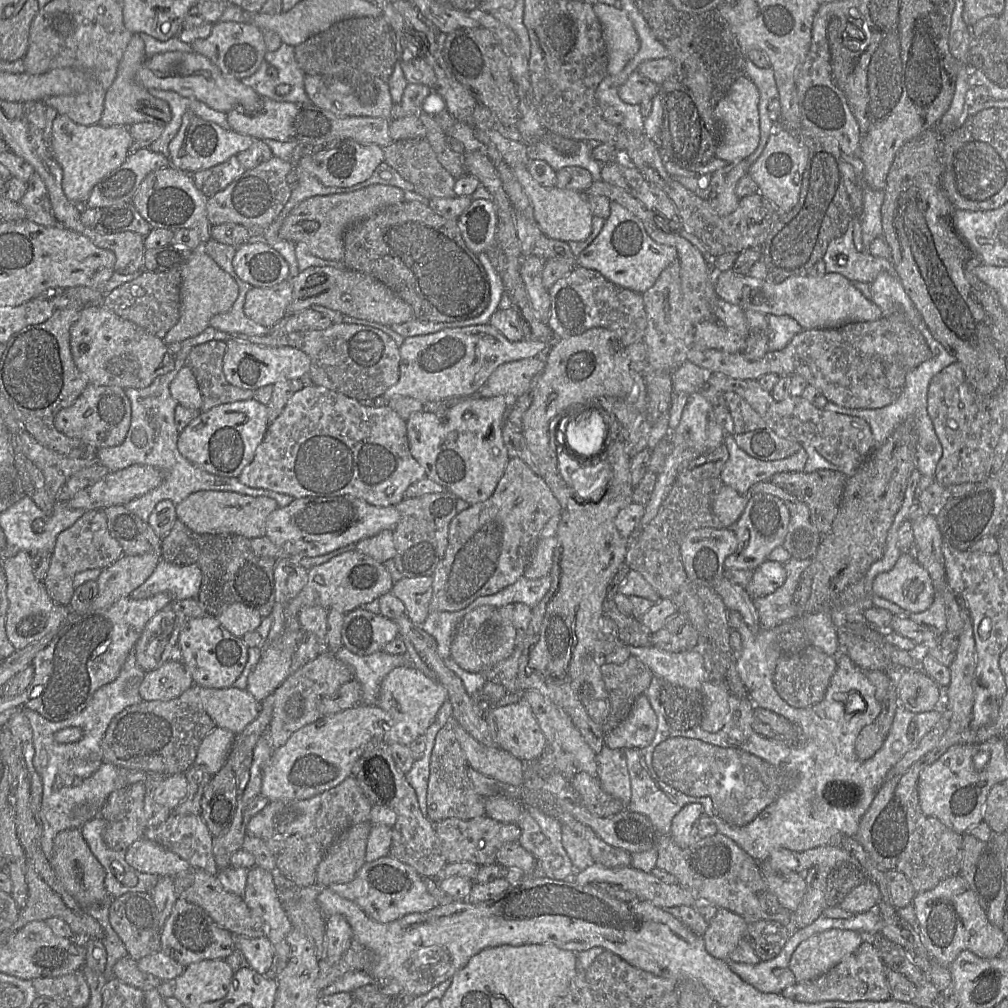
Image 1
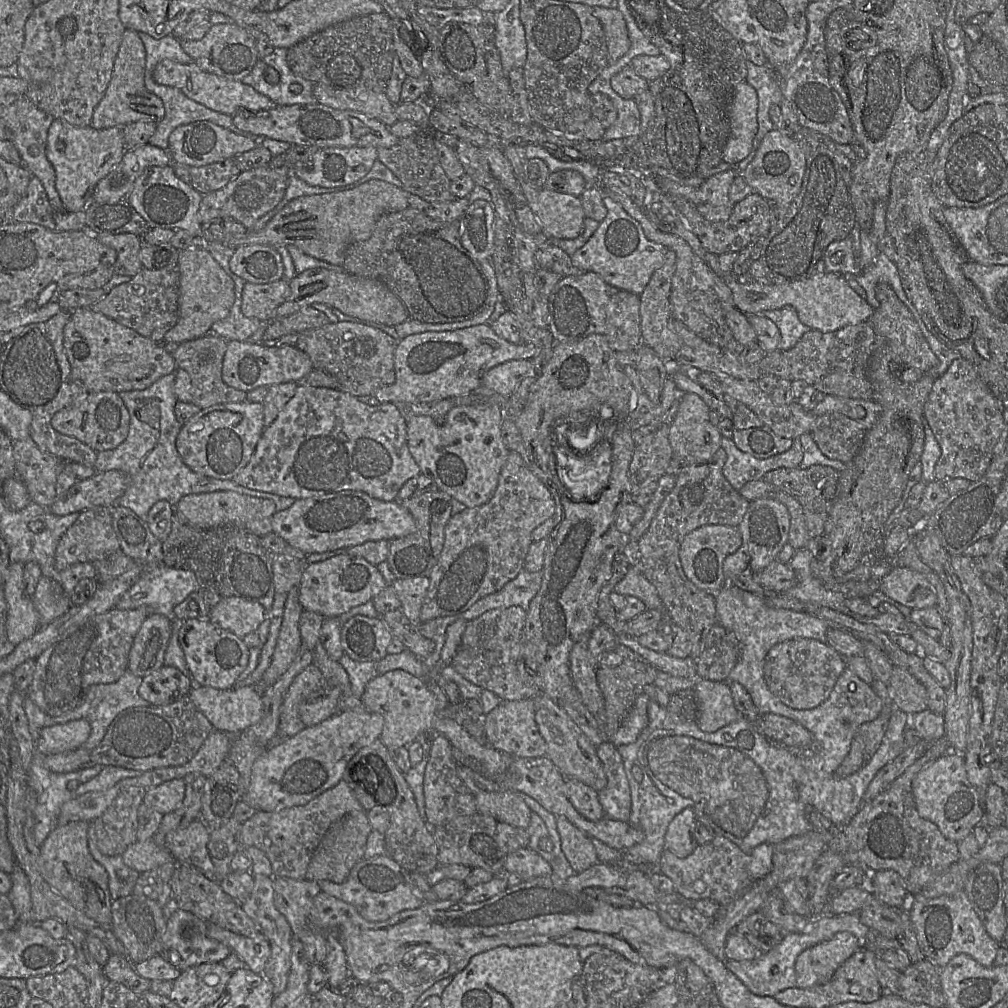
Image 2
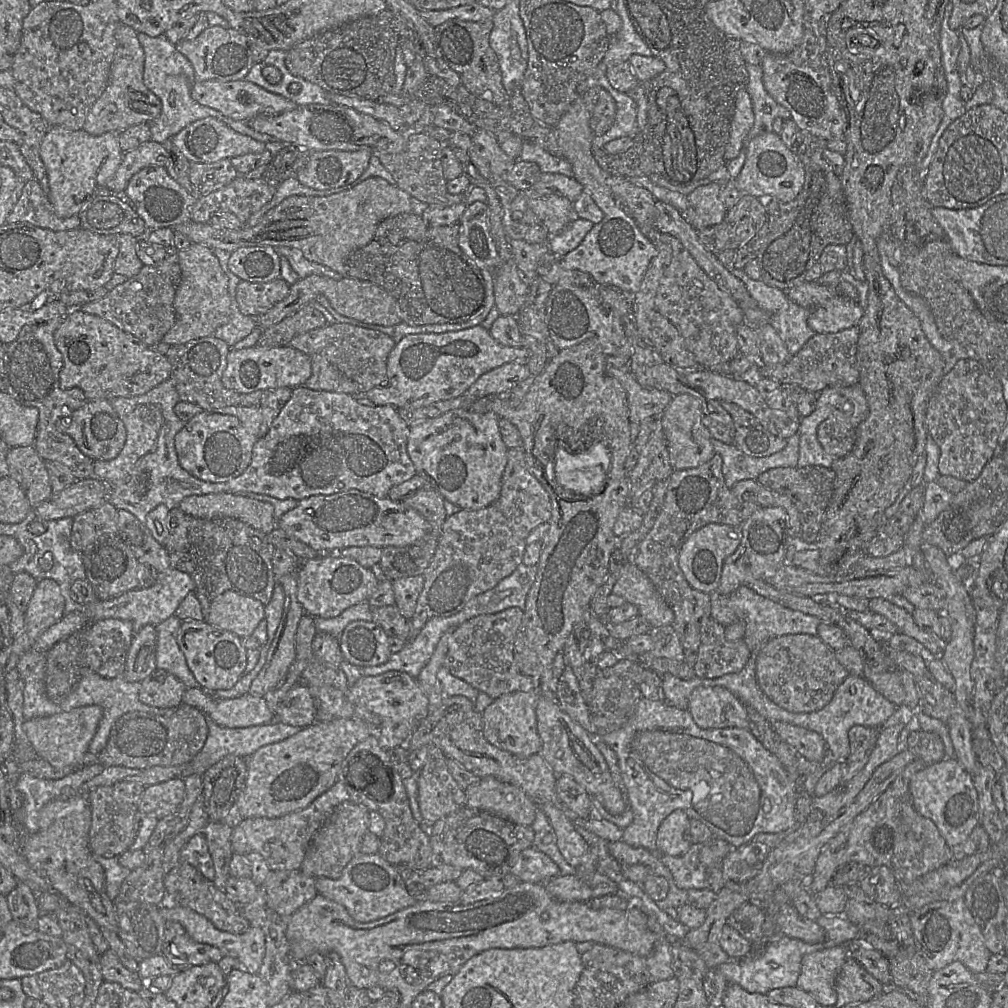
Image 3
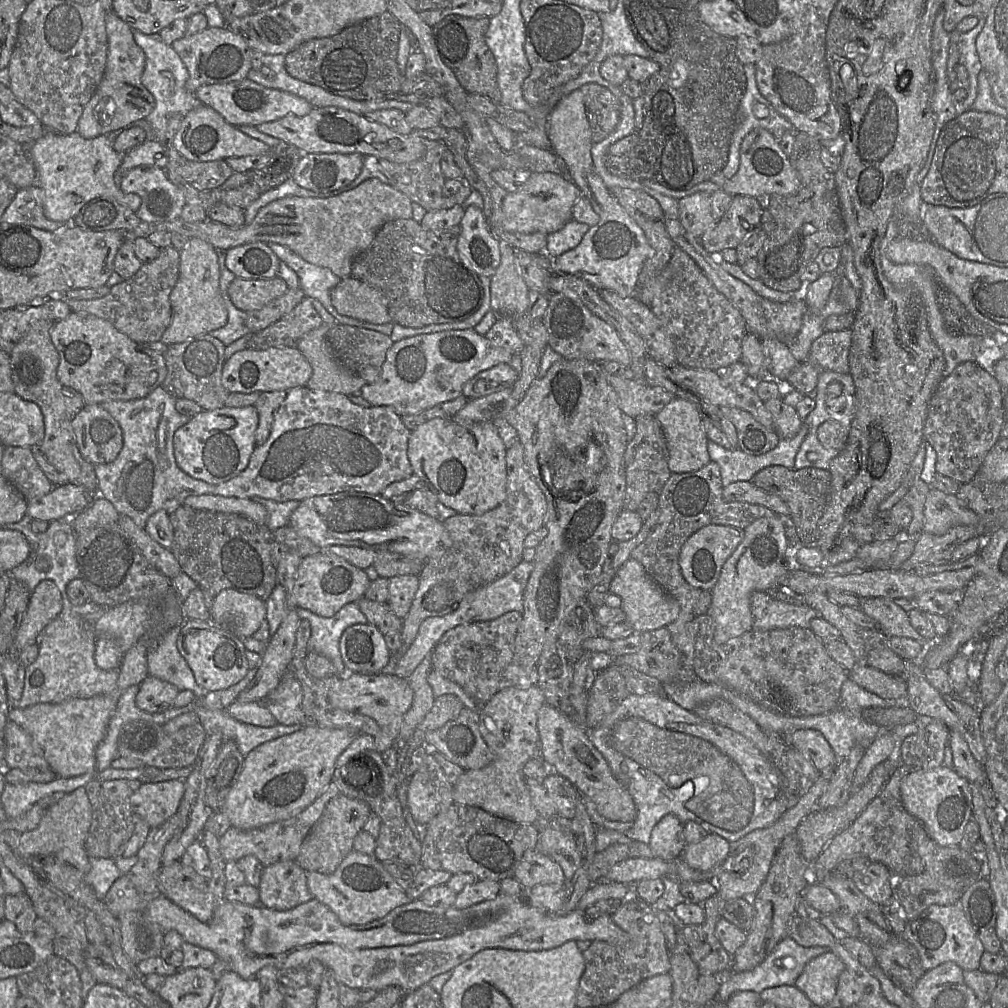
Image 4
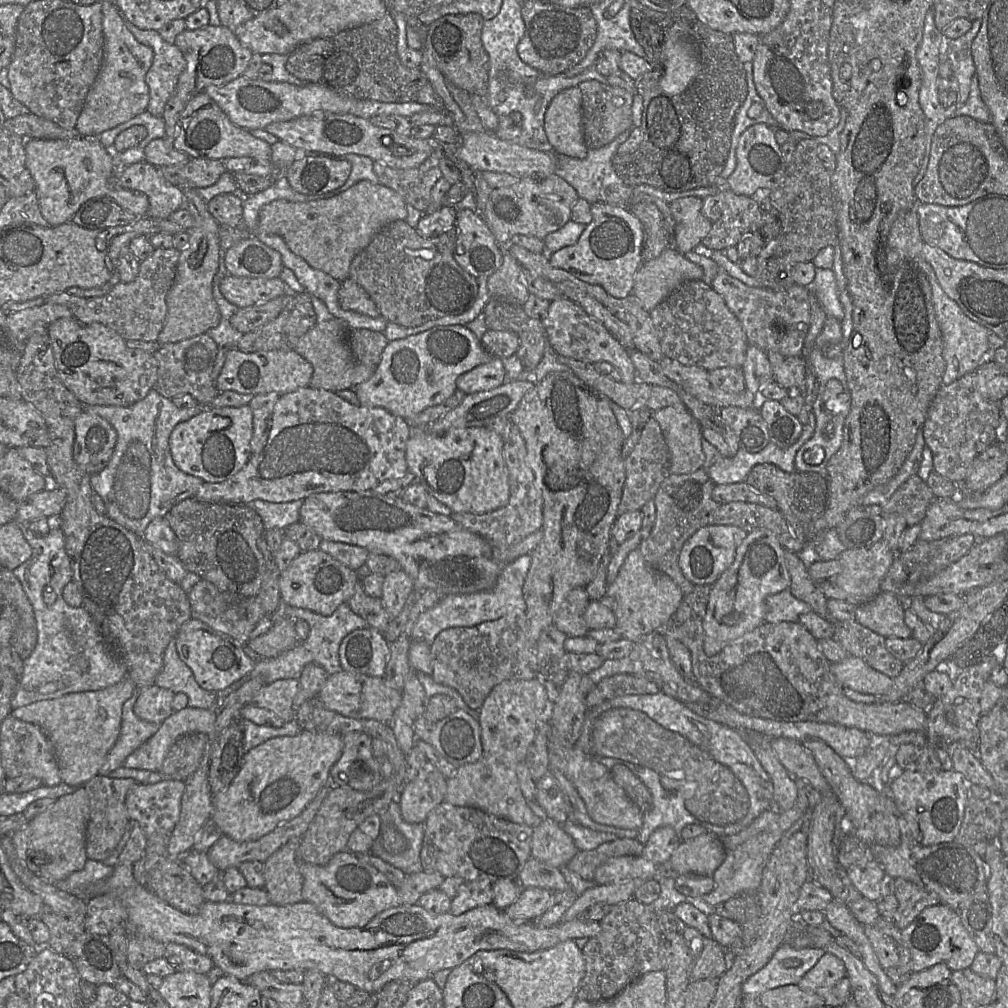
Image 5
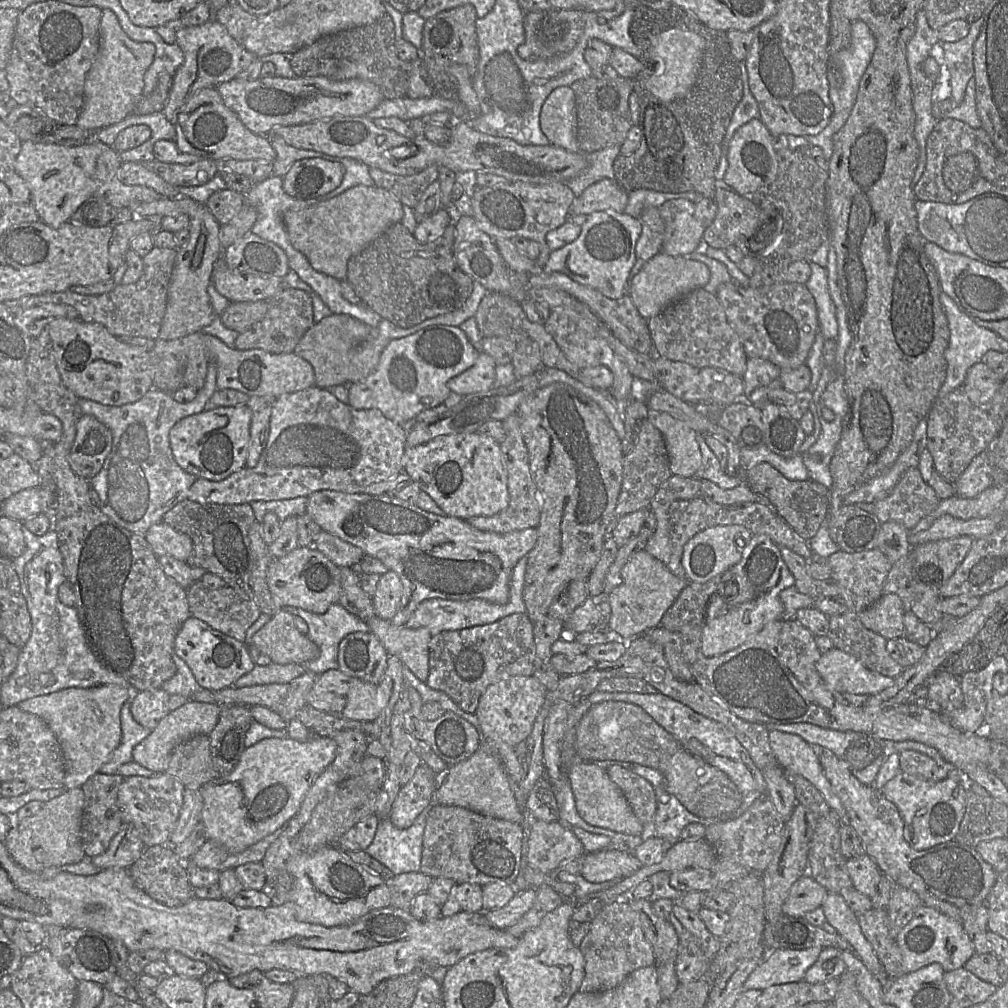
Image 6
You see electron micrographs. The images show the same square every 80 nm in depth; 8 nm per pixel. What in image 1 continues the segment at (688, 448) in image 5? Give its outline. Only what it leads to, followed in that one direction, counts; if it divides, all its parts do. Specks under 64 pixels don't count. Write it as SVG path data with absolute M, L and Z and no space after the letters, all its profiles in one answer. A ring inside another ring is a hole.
M696 391L688 396L680 422L668 438L673 446L687 444L705 453L723 443L725 432L716 421L714 406Z

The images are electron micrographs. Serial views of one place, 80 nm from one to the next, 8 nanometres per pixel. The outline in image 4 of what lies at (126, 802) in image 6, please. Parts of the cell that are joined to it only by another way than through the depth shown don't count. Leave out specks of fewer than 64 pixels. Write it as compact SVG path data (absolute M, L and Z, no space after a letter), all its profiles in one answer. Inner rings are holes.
M184 780L142 783L130 797L133 814L141 816L148 825L156 827L174 815L185 792Z

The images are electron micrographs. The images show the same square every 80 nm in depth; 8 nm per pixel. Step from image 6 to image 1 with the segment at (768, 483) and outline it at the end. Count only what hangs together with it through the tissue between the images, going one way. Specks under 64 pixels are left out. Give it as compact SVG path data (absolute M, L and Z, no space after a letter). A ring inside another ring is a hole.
M819 469L813 472L780 472L774 474L769 481L786 490L808 506L811 520L822 535L826 535L831 531L847 481L846 475L828 469Z

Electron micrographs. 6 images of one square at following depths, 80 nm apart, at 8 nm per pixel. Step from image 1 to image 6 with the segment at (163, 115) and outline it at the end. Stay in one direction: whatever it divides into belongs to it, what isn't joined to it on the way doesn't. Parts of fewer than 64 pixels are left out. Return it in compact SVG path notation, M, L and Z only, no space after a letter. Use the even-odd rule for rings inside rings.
M107 8L102 9L99 49L86 75L84 103L75 125L81 129L99 131L132 114L143 96L144 75L154 55L153 43L132 40L122 29L115 13Z

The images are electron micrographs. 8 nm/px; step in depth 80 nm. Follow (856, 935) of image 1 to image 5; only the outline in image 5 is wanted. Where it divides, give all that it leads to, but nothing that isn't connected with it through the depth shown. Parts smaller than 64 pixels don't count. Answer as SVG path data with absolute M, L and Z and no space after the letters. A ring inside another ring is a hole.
M825 952L797 985L806 992L827 990L846 976L845 965L835 955Z

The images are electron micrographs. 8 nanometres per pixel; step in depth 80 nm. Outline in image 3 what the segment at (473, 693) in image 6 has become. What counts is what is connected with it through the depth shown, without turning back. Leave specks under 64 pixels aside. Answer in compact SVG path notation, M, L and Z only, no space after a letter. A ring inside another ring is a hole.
M511 607L495 614L479 615L456 627L449 638L443 667L492 699L512 692L539 691L540 677L524 675L514 659L514 642L524 611Z

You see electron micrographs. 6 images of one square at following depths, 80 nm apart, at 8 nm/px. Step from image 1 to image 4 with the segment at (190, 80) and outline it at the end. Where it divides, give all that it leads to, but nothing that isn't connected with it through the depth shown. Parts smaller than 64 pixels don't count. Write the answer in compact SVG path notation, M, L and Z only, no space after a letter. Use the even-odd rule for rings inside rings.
M247 77L240 81L225 84L207 84L194 93L201 104L217 111L229 124L258 126L278 120L288 114L302 117L314 108L307 100L290 92L264 87Z

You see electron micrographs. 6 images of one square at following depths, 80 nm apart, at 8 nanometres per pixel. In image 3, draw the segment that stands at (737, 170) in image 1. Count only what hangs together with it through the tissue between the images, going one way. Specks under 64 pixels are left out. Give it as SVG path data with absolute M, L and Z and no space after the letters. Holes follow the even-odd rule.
M711 182L698 187L687 196L688 206L681 212L697 231L717 225L725 218L728 210L719 198L722 186Z

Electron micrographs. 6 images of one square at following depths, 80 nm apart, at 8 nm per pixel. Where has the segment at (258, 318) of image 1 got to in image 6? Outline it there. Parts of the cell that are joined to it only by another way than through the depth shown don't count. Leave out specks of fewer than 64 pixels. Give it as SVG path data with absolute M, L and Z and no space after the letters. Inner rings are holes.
M224 253L214 265L212 282L218 293L231 303L269 300L283 288L283 279L230 269L226 265Z

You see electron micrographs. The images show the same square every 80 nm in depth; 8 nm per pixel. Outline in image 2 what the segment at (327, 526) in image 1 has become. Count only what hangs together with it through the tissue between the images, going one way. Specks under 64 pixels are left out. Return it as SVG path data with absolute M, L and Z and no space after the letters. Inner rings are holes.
M342 491L295 500L290 508L276 512L271 524L273 533L305 554L350 548L367 541L391 541L416 529L414 518L400 502L384 502L360 491Z

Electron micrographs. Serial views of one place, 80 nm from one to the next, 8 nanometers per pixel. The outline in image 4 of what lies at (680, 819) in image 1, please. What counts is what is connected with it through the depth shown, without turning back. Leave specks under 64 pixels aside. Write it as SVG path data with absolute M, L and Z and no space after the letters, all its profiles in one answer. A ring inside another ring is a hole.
M673 814L665 815L656 824L648 844L655 858L672 861L681 857L687 845L683 828L684 824Z

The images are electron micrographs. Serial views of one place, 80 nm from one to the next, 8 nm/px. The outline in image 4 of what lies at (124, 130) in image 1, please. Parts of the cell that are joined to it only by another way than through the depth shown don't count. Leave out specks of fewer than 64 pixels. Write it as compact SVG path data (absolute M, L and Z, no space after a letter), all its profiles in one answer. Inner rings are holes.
M47 130L35 142L27 146L27 152L36 168L37 183L44 191L43 210L49 220L61 223L72 223L82 207L90 200L100 197L113 197L118 203L136 212L142 199L135 193L124 193L118 183L118 171L122 164L122 155L115 151L112 140L106 135L92 139L82 137L78 132L61 134Z

